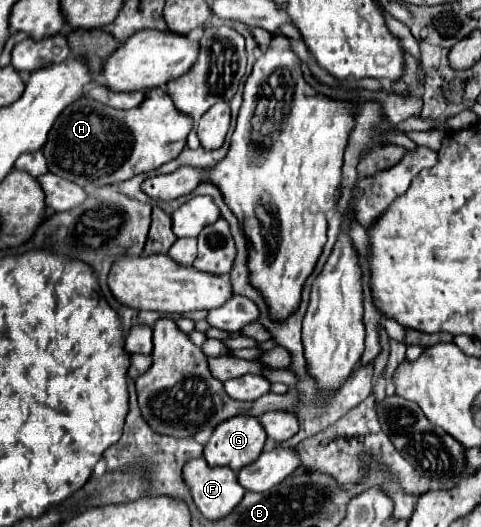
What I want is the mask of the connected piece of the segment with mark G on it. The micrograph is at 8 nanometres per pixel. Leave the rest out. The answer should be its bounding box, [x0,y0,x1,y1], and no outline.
[204,415,266,473]

